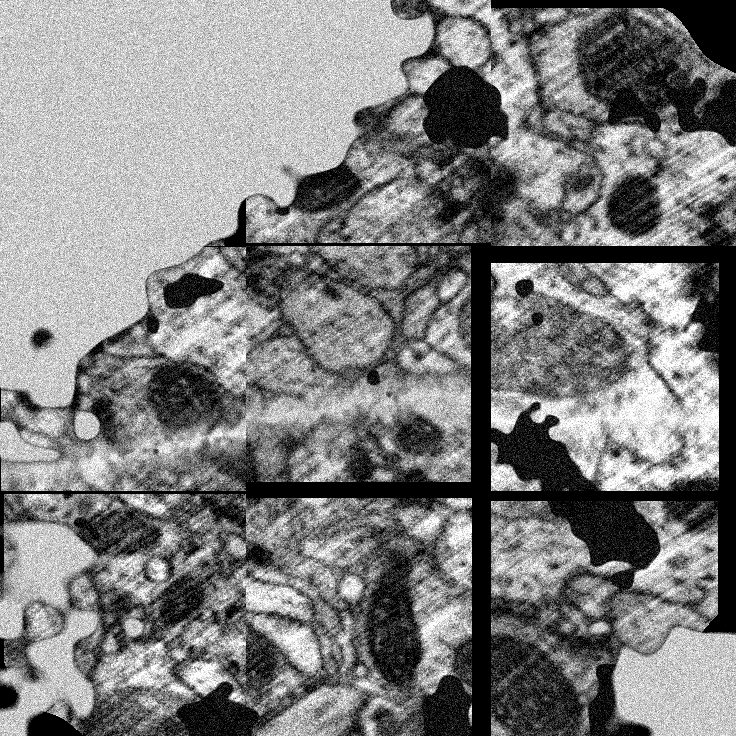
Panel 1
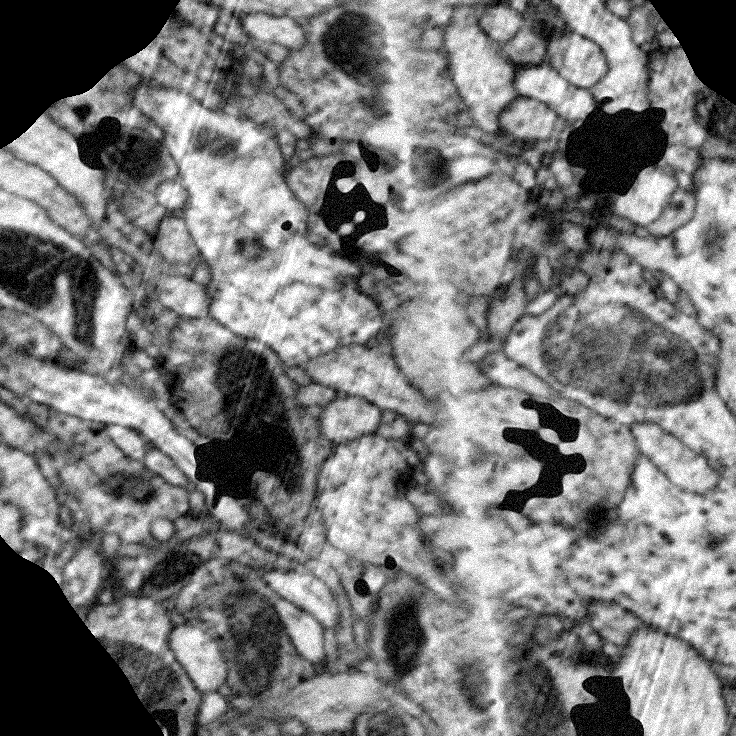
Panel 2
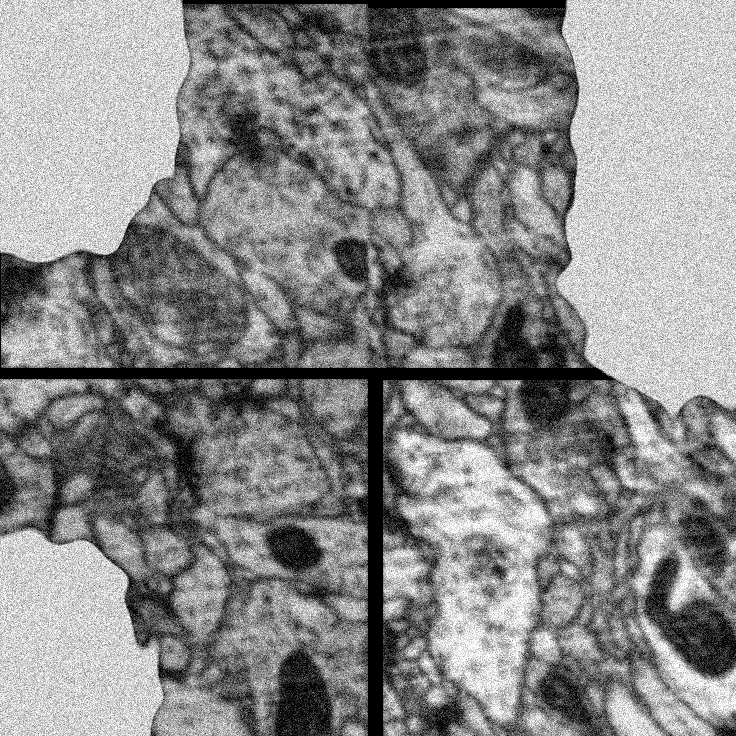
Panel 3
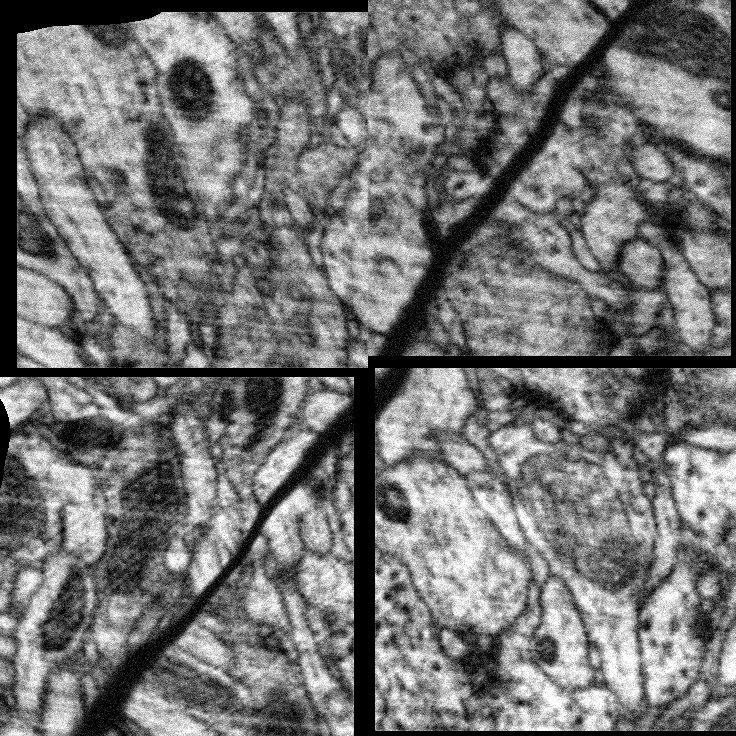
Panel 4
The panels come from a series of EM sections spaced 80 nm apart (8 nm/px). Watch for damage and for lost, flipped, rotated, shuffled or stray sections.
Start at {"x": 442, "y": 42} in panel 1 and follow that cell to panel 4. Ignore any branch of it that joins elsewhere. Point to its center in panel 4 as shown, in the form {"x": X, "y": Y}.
{"x": 711, "y": 256}

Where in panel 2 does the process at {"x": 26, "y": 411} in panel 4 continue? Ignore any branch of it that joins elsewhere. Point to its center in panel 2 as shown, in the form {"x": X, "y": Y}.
{"x": 79, "y": 587}

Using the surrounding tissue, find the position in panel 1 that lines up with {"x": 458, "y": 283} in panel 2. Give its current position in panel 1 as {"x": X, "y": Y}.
{"x": 371, "y": 281}

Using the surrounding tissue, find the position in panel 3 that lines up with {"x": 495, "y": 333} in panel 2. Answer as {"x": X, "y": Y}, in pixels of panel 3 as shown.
{"x": 284, "y": 360}

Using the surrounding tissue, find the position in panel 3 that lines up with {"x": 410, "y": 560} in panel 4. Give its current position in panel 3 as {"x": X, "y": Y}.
{"x": 328, "y": 206}

